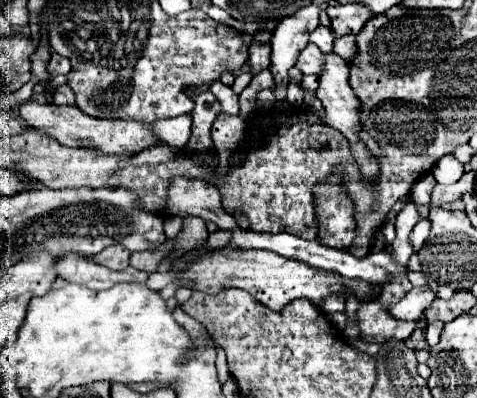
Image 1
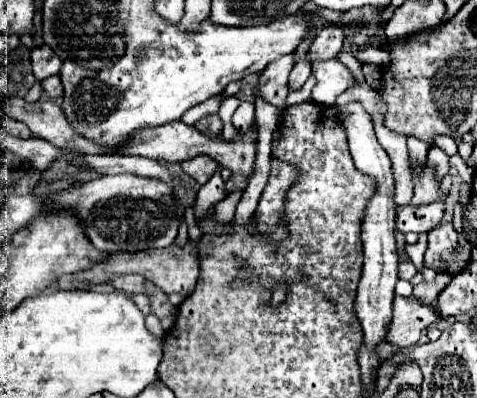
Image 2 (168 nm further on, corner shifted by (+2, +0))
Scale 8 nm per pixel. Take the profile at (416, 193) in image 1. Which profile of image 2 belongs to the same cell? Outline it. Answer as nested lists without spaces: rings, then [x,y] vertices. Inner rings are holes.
[[[432,145],[430,151],[428,151],[428,163],[438,173],[438,177],[444,177],[448,173],[448,165],[446,165],[448,163],[448,155],[442,153],[442,149],[438,149],[436,145]]]

